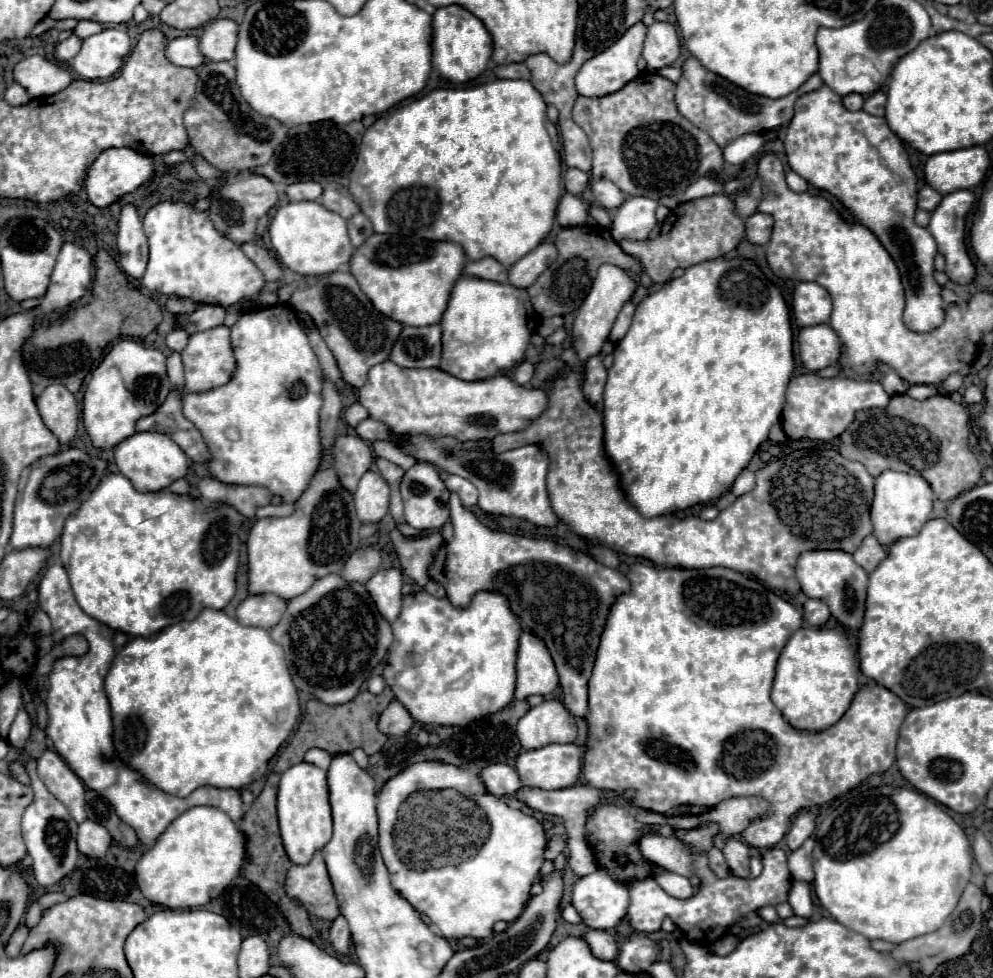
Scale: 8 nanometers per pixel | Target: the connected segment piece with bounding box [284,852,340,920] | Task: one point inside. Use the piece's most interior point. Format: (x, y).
(309, 885)

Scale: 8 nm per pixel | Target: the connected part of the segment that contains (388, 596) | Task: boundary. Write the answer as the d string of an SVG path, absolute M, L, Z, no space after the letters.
M396 568L378 570L368 582L366 582L368 594L372 594L372 600L376 602L376 608L380 614L384 614L384 620L390 624L400 614L400 602L402 602L402 572Z

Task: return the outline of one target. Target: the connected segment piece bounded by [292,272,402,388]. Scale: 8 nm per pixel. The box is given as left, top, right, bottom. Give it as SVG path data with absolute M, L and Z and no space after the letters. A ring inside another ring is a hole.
M332 272L318 278L316 284L296 288L292 294L292 308L312 316L318 332L336 358L342 380L354 388L360 388L366 382L366 374L372 366L388 360L390 348L402 330L402 324L386 318L372 306L350 272ZM338 290L342 292L340 296L336 296Z

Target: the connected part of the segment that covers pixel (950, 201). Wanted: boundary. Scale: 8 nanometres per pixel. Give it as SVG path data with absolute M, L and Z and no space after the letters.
M956 190L956 194L946 194L942 198L942 202L938 204L938 208L930 214L930 224L928 224L928 232L934 236L936 244L938 244L938 252L944 254L946 258L946 276L956 282L956 284L968 284L972 282L976 270L970 262L970 256L966 254L966 246L964 246L964 218L970 210L974 202L974 194L970 190Z

